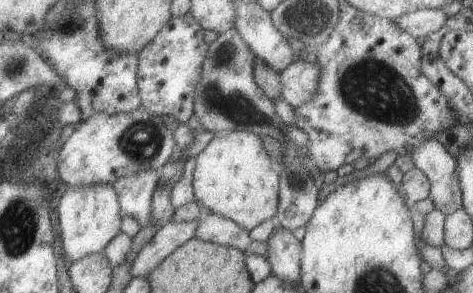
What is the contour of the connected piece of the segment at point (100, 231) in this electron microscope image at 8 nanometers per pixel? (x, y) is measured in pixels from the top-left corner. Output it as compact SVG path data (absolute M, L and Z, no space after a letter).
M94 184L86 188L69 187L57 204L61 220L61 238L66 255L75 263L86 256L104 253L122 234L122 220L126 215L121 194L115 185Z

